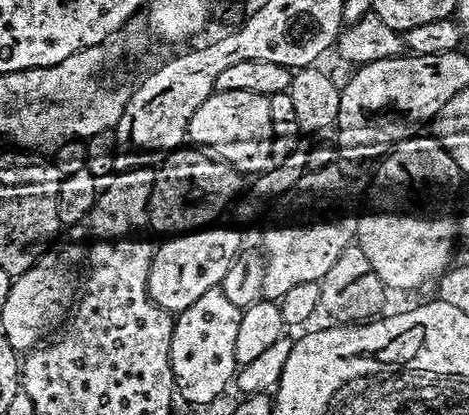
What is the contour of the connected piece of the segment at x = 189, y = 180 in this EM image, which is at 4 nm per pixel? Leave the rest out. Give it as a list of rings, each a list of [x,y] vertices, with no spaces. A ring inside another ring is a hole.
[[[197,147],[174,149],[164,161],[160,162],[156,174],[151,202],[151,225],[154,230],[162,229],[165,235],[172,234],[174,231],[196,231],[208,226],[212,222],[209,220],[240,191],[241,180],[243,180],[242,174],[233,166]]]

